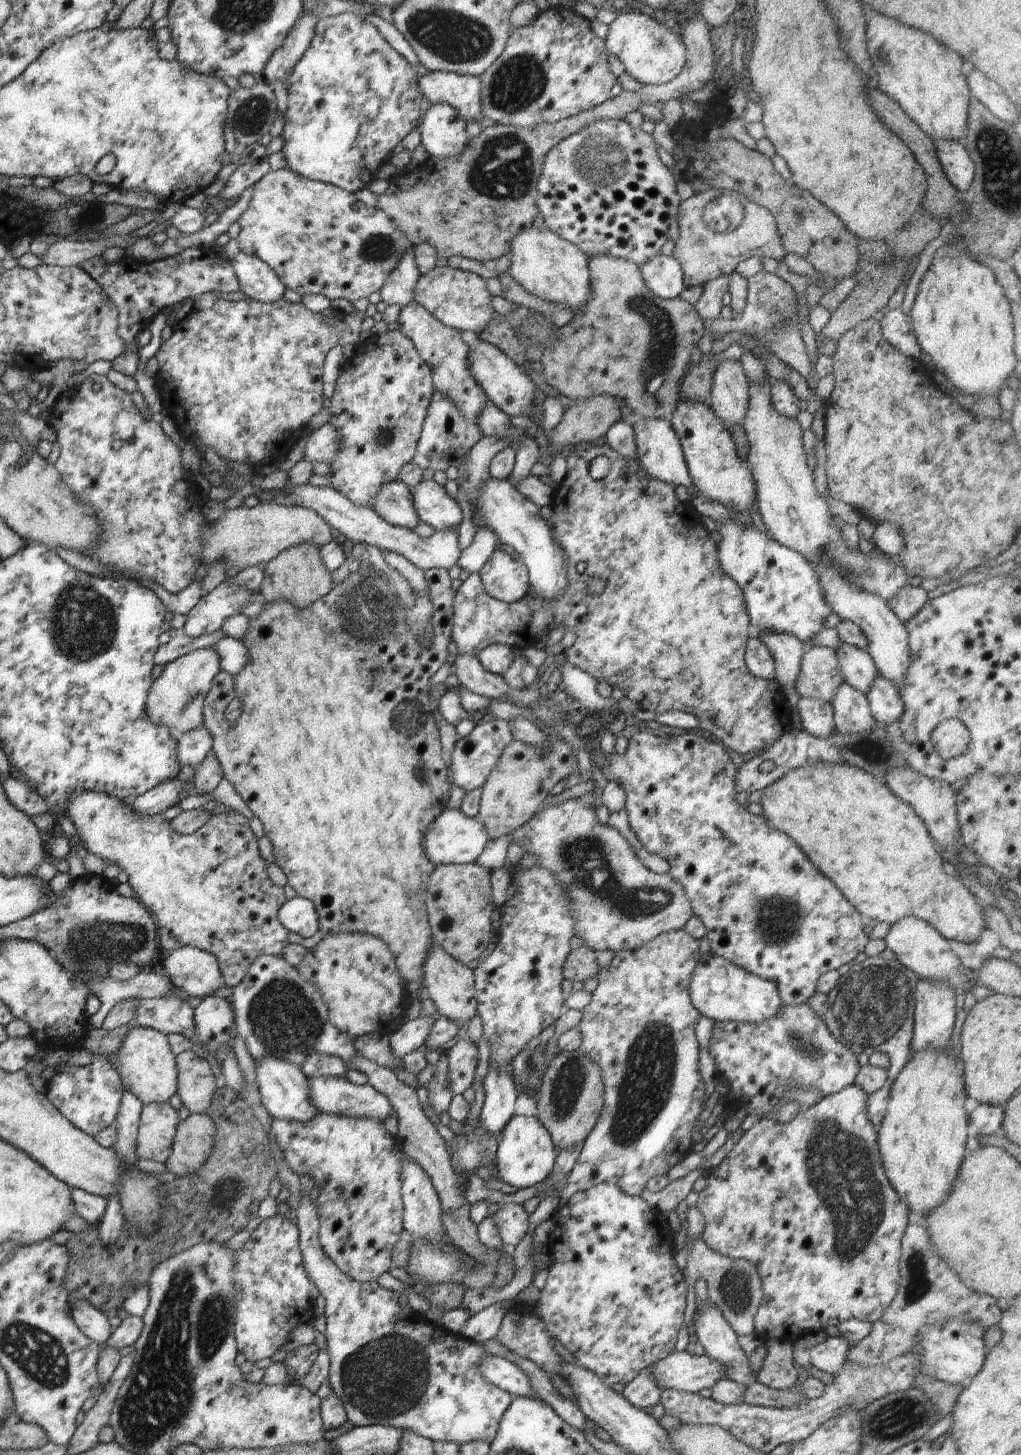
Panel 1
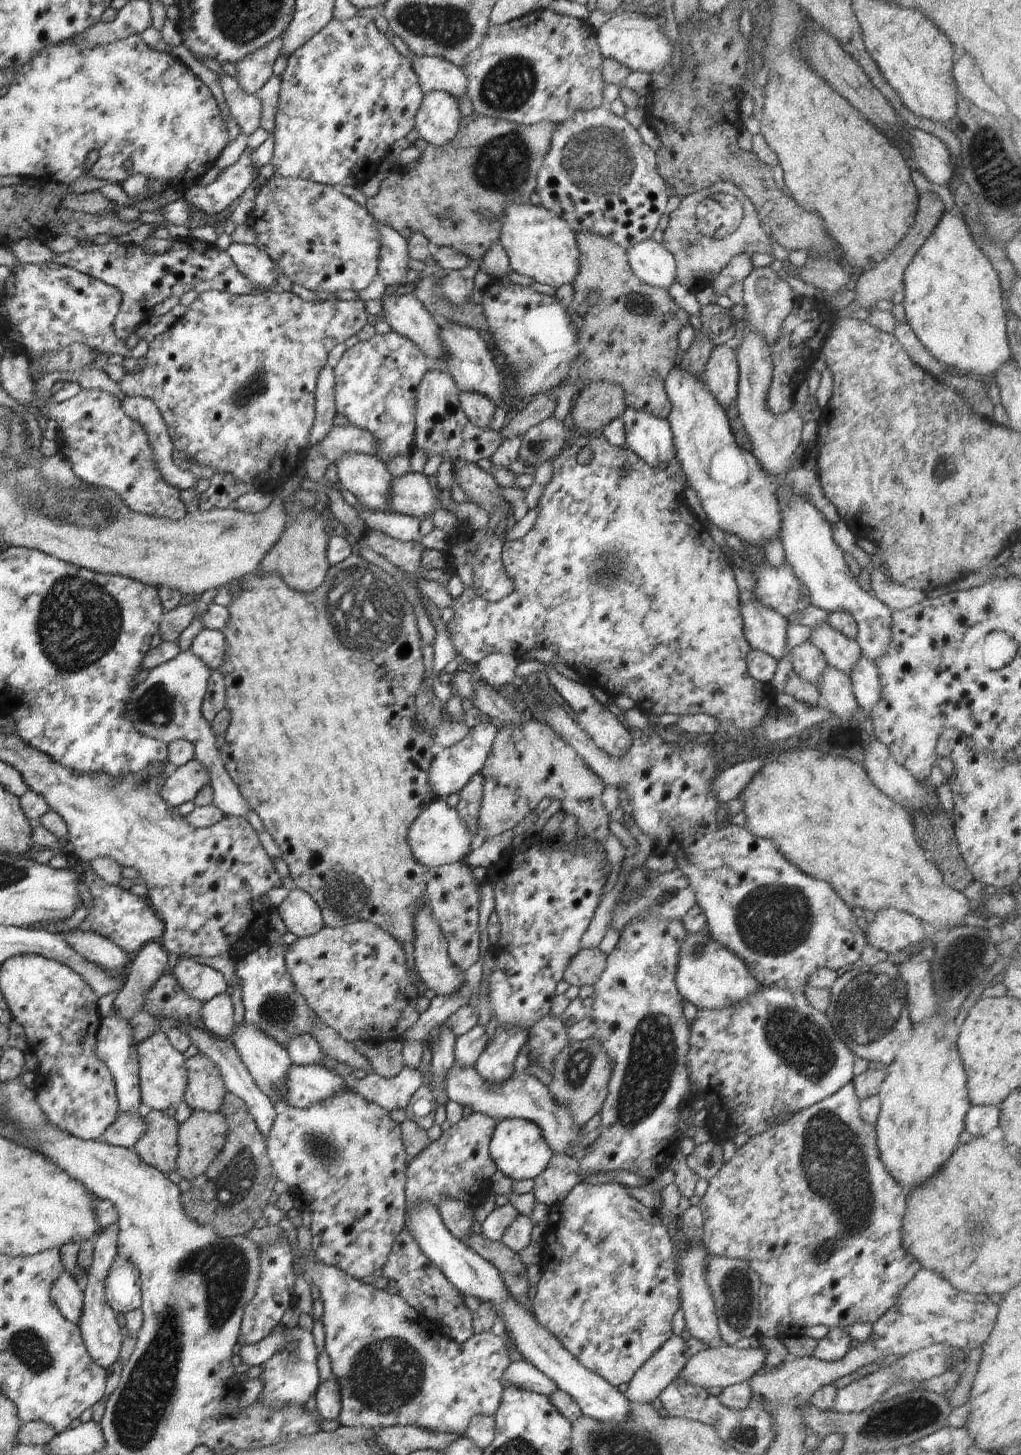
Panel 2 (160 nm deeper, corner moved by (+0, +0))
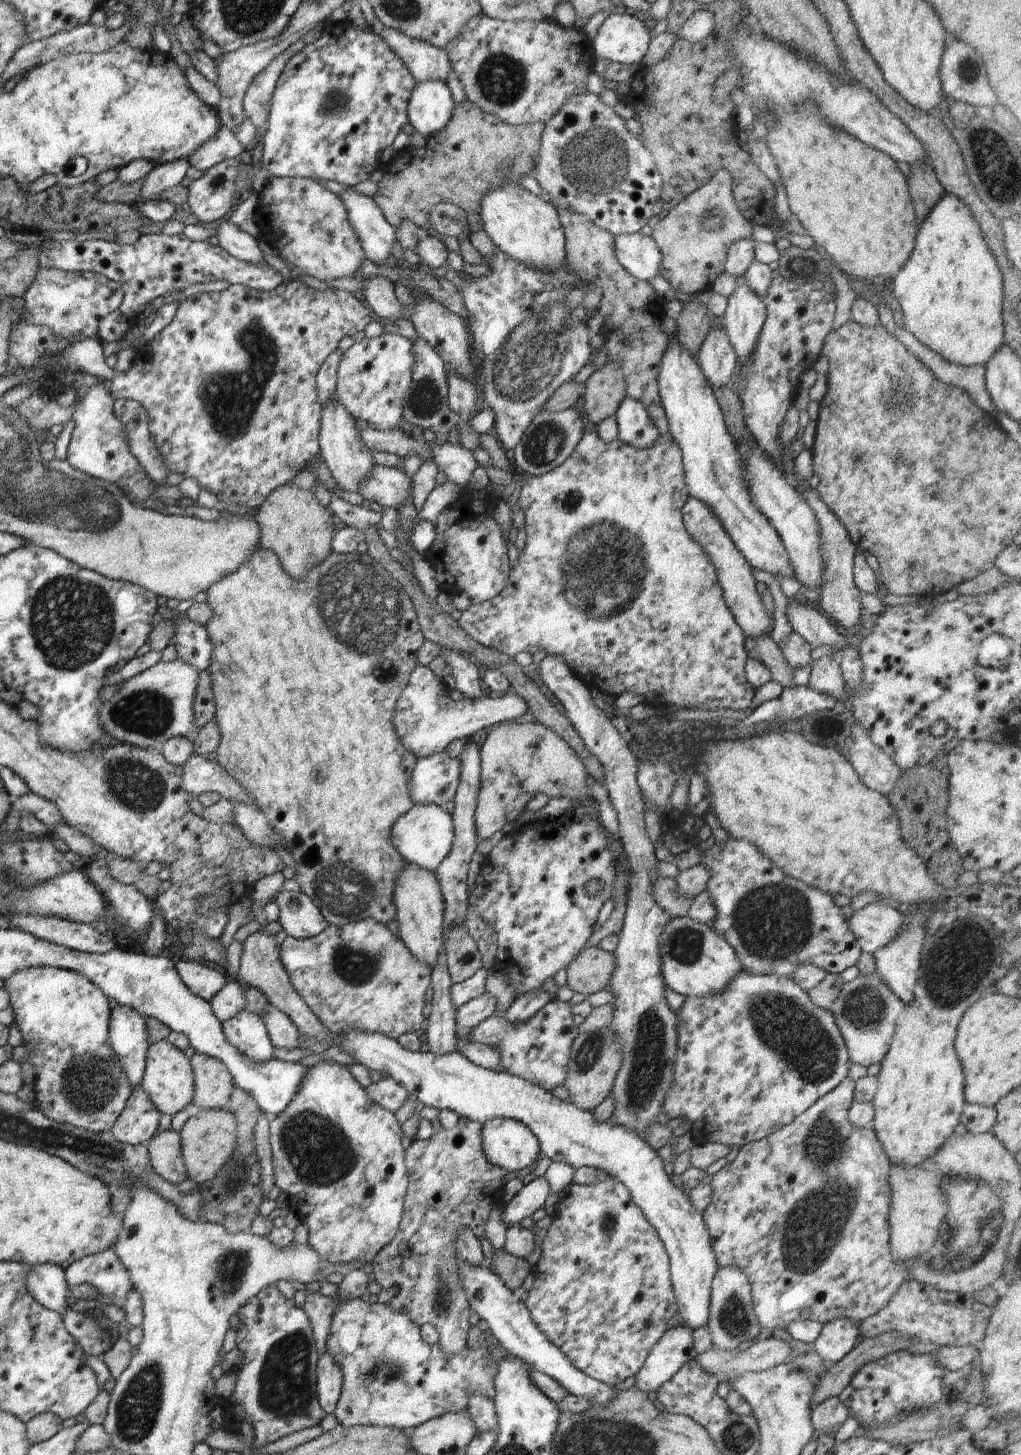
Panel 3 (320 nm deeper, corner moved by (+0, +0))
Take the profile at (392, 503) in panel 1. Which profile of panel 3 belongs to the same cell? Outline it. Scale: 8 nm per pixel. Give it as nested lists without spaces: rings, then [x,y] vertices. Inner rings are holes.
[[[332,396],[334,399],[328,399],[321,406],[320,430],[318,435],[319,454],[321,460],[330,469],[337,486],[346,492],[359,492],[359,484],[364,481],[376,465],[371,457],[371,450],[364,444],[361,434],[354,425],[353,416],[342,406],[342,403]]]

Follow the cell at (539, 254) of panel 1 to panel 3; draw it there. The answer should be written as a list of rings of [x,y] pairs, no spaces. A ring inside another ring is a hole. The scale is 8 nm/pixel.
[[[508,183],[486,192],[479,200],[481,225],[491,241],[516,262],[531,267],[553,270],[564,265],[565,238],[554,204],[536,196],[521,184]]]

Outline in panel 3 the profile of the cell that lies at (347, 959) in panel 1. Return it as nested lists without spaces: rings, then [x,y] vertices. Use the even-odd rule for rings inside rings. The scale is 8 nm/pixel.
[[[365,918],[359,921],[346,921],[342,926],[328,925],[326,930],[320,934],[307,939],[297,939],[294,937],[286,937],[279,947],[279,957],[284,970],[288,973],[290,982],[294,990],[306,1001],[308,1008],[322,1021],[322,1024],[331,1034],[342,1034],[348,1029],[362,1029],[371,1033],[382,1033],[384,1036],[397,1039],[401,1034],[407,1032],[419,1033],[420,1024],[424,1022],[422,1008],[424,1008],[426,990],[431,985],[431,968],[420,962],[404,944],[404,941],[394,935],[387,925],[381,922],[376,922],[373,918]]]

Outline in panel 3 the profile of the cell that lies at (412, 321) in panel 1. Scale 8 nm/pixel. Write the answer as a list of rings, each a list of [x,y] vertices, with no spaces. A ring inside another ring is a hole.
[[[374,276],[363,279],[363,290],[360,293],[360,298],[370,308],[372,313],[382,318],[388,318],[388,320],[394,320],[395,325],[399,319],[410,318],[412,314],[411,308],[404,306],[396,299],[394,294],[394,283],[386,277]]]

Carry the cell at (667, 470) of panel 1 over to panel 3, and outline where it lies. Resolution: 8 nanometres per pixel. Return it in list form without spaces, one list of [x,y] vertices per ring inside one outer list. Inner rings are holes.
[[[626,397],[615,414],[622,442],[643,449],[652,446],[661,435],[651,421],[644,405],[636,399]]]

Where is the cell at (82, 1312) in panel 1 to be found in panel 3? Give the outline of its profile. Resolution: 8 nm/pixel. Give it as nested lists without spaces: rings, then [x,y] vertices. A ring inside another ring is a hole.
[[[53,1264],[31,1265],[24,1282],[32,1298],[44,1308],[57,1312],[67,1311],[66,1298],[69,1284],[65,1279],[65,1270]]]

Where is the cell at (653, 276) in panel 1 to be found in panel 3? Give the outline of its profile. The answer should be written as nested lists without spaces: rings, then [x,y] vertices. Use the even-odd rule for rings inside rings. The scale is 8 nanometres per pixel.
[[[638,231],[613,235],[613,241],[616,260],[632,276],[649,282],[651,278],[659,275],[663,256],[652,237]]]

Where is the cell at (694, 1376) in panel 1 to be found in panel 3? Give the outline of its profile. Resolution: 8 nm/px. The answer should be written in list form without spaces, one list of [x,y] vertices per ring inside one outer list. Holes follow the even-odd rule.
[[[769,1337],[753,1343],[745,1351],[723,1351],[713,1347],[695,1358],[699,1365],[718,1378],[719,1382],[730,1381],[745,1372],[765,1371],[788,1360],[794,1355],[793,1348],[779,1338]]]

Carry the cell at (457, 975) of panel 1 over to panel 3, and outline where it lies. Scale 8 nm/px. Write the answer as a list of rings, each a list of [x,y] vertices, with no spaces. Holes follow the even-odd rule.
[[[406,863],[406,866],[400,869],[393,886],[393,903],[396,907],[395,918],[399,924],[398,937],[420,962],[432,968],[439,950],[444,946],[442,936],[444,901],[435,873],[424,867]]]

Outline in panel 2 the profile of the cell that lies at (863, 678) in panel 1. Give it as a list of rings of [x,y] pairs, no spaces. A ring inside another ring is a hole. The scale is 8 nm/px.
[[[828,623],[810,629],[810,641],[822,654],[824,654],[827,664],[835,666],[842,672],[849,673],[854,663],[862,655],[858,643]]]

